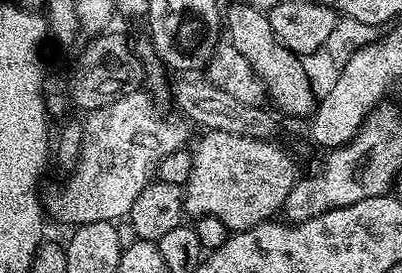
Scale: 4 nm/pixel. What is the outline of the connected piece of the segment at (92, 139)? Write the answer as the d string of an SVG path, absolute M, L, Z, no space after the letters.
M137 90L89 113L90 117L81 125L81 148L74 172L65 177L63 188L45 197L44 212L49 219L51 216L62 224L77 226L105 220L118 222L129 217L140 190L155 179L159 162L176 149L187 147L186 139L190 136L185 119L165 116L156 105L150 92Z

